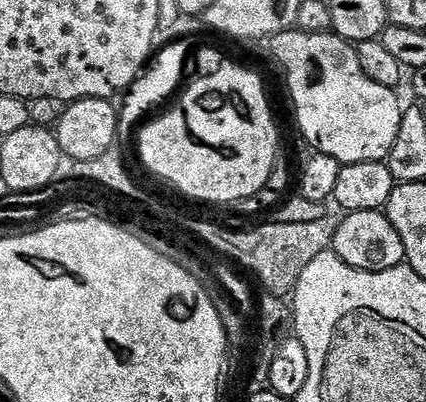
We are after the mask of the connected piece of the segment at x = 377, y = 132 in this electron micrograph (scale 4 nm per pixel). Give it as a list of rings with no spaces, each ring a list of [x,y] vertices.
[[[301,29],[281,32],[270,43],[277,61],[287,73],[287,86],[291,89],[291,102],[295,105],[295,122],[303,133],[303,138],[312,151],[333,156],[342,165],[362,162],[382,162],[397,140],[397,128],[401,128],[404,103],[399,103],[399,94],[369,80],[357,60],[357,52],[352,43],[338,38],[334,32],[329,34],[310,34]]]

